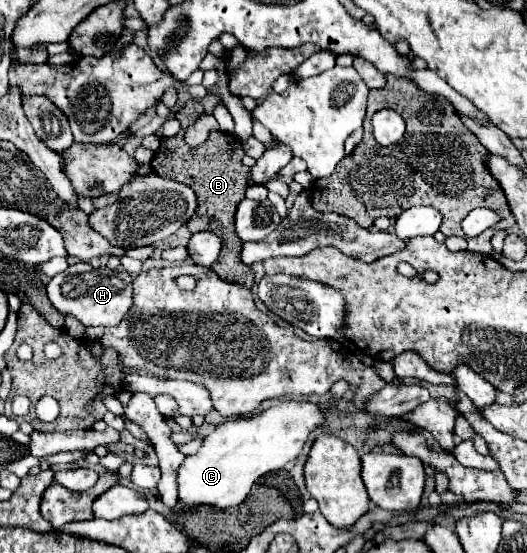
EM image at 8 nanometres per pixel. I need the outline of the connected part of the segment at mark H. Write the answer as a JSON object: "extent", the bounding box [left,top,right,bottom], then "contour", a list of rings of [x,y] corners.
{"extent":[47,262,133,326],"contour":[[[75,262],[65,272],[51,278],[47,294],[61,314],[73,314],[85,326],[117,326],[133,302],[133,276],[125,270],[93,268],[89,262]]]}

